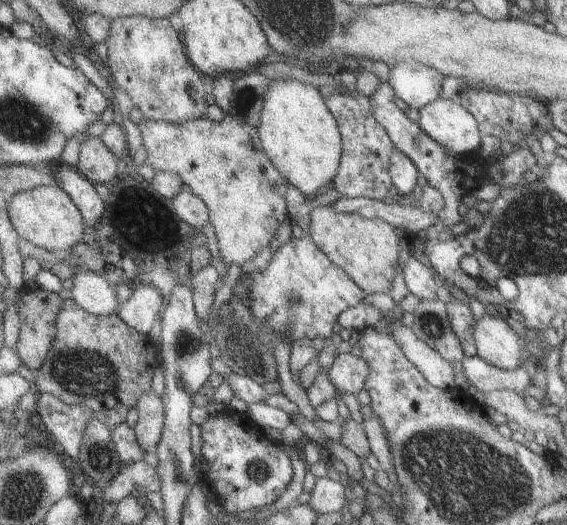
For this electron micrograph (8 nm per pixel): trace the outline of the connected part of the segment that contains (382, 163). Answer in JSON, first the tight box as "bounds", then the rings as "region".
{"bounds":[322,89,396,200],"region":[[[322,89],[324,101],[334,114],[342,134],[342,168],[334,178],[333,187],[346,197],[369,197],[383,200],[394,181],[390,173],[392,155],[396,146],[387,129],[373,114],[372,102],[367,95],[352,96],[344,90]]]}

